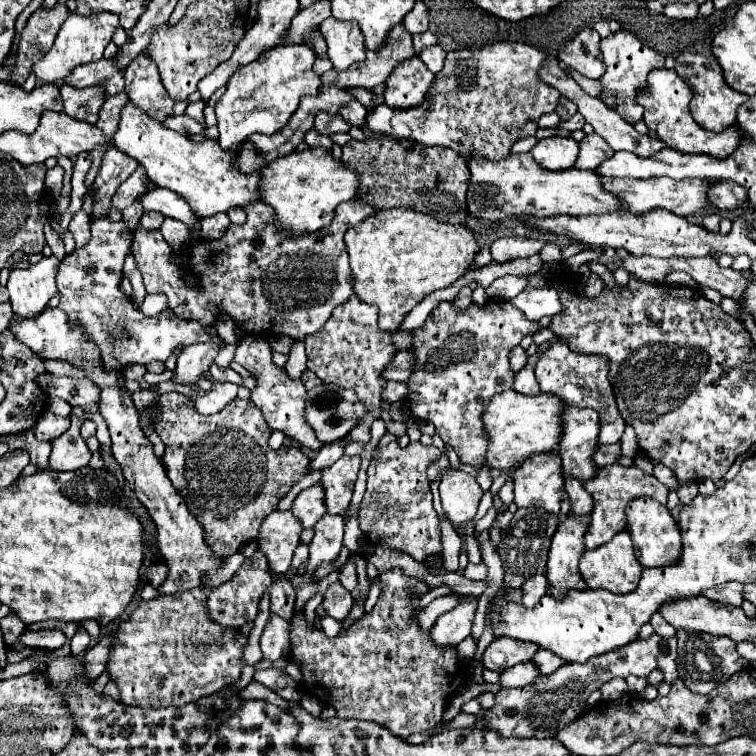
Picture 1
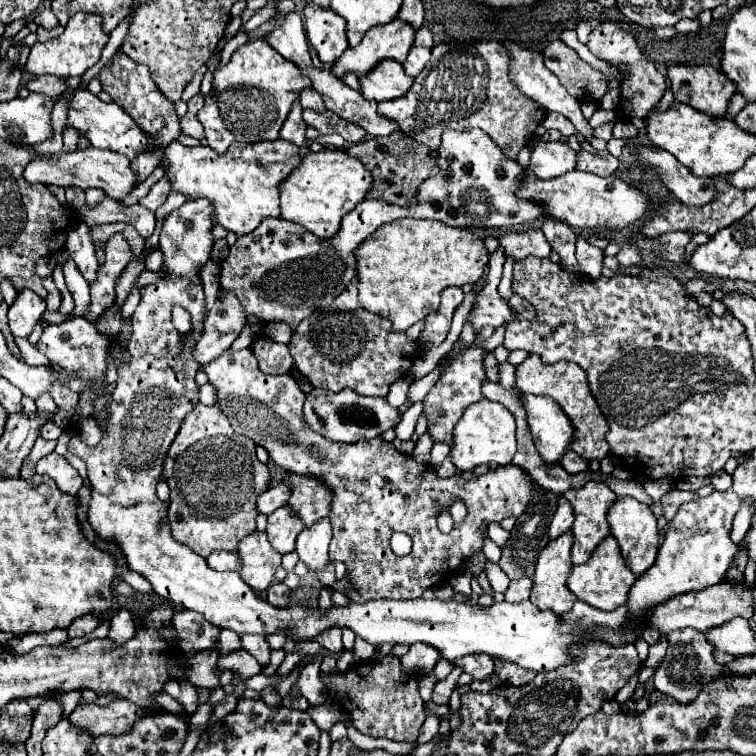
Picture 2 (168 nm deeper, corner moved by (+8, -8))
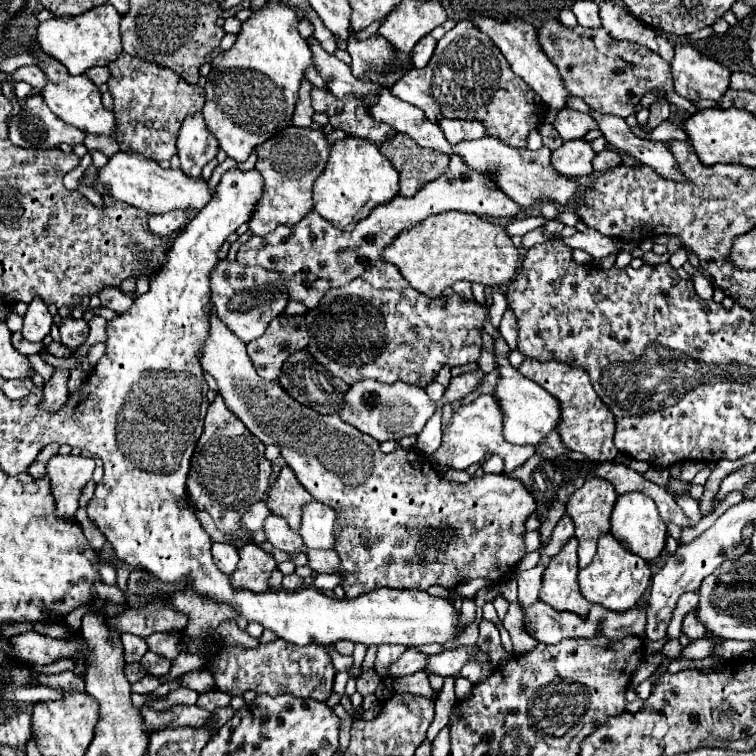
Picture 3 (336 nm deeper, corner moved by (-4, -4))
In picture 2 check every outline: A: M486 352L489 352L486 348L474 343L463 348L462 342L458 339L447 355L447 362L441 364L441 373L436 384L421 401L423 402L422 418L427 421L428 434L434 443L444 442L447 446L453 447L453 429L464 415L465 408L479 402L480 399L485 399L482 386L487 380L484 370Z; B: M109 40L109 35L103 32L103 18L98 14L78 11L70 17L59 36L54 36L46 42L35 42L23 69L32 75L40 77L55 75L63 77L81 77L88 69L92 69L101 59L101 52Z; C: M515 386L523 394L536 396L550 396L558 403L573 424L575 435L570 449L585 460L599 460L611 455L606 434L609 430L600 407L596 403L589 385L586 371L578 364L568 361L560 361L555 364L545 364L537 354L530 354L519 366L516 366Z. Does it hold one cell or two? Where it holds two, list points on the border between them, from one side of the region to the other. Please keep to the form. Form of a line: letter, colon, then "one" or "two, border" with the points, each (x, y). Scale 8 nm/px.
A: one
B: one
C: one

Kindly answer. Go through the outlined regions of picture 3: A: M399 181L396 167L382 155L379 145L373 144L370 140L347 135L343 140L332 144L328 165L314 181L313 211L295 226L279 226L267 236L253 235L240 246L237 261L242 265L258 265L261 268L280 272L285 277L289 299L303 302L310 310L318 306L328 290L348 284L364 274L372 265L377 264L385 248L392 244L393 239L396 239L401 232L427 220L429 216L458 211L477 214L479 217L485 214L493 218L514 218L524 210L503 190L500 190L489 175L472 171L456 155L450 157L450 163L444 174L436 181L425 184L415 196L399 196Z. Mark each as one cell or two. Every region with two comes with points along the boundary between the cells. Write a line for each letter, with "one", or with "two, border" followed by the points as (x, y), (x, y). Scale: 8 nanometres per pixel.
A: two, border (398, 195), (378, 205), (350, 231), (341, 230), (317, 211), (313, 211)

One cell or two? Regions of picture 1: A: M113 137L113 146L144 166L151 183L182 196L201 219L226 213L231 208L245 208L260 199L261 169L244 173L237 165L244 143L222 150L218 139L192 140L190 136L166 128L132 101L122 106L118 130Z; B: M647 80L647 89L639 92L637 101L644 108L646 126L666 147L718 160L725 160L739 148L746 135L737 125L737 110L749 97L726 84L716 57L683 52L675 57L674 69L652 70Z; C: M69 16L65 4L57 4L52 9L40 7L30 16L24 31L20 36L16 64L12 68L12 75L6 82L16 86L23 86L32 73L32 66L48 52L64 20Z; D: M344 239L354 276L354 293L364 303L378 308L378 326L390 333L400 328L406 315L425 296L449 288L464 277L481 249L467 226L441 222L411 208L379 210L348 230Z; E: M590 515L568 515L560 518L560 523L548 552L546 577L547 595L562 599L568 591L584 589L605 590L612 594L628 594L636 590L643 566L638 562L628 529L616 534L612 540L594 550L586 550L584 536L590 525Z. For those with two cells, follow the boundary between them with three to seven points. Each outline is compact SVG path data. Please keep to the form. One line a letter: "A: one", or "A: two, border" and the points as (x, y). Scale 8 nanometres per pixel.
A: one
B: two, border (672, 69), (692, 92), (690, 113), (702, 127), (716, 132), (736, 125)
C: one
D: one
E: two, border (586, 550), (580, 556), (578, 571), (587, 588)

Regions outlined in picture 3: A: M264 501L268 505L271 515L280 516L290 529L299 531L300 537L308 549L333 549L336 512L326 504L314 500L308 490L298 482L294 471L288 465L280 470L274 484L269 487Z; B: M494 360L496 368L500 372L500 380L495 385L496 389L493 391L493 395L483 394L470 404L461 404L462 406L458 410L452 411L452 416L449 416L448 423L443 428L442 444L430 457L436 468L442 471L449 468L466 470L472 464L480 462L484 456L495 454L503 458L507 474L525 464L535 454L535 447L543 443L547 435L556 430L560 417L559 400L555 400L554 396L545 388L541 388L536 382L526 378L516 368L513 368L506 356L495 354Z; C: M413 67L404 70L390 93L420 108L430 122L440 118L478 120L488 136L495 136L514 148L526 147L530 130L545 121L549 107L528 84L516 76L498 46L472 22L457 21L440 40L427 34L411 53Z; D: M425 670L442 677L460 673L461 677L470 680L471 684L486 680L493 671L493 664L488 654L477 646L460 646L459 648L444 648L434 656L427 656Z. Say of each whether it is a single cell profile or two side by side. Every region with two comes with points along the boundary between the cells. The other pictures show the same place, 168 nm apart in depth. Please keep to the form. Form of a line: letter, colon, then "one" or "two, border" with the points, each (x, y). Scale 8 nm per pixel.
A: two, border (313, 499), (309, 500), (301, 508), (299, 530)
B: two, border (493, 394), (501, 411), (503, 437), (511, 443), (531, 444), (534, 447)
C: two, border (437, 41), (425, 65), (423, 67), (413, 67)
D: two, border (489, 662), (478, 662), (472, 658), (459, 670), (460, 672)

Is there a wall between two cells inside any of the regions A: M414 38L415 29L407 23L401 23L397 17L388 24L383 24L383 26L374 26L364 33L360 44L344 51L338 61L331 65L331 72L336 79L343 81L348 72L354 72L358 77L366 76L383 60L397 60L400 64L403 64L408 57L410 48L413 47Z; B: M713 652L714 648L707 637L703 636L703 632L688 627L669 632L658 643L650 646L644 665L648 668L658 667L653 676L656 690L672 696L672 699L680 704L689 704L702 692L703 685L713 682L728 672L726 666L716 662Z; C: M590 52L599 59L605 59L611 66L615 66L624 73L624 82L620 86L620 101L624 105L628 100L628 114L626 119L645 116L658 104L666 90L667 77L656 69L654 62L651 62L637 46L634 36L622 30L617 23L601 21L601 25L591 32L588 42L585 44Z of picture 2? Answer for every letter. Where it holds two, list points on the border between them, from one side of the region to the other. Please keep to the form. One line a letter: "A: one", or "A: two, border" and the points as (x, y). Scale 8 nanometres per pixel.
A: one
B: two, border (665, 636), (667, 642), (666, 650), (661, 661), (656, 666)
C: one

